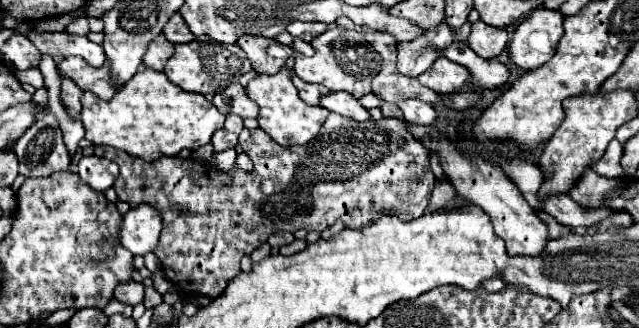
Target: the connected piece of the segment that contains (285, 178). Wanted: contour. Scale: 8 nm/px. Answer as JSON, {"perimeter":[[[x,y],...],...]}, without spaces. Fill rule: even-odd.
{"perimeter":[[[329,114],[319,136],[311,140],[311,144],[289,148],[279,148],[279,144],[261,128],[245,128],[243,132],[249,132],[249,148],[253,148],[255,168],[251,172],[221,172],[221,182],[215,182],[211,176],[213,172],[191,158],[181,160],[163,156],[155,162],[145,162],[111,146],[95,146],[95,156],[105,156],[117,162],[121,172],[113,188],[119,200],[127,202],[131,208],[147,202],[161,212],[163,226],[167,230],[161,232],[155,254],[161,260],[167,280],[177,284],[185,294],[205,294],[217,298],[225,292],[231,278],[239,274],[239,260],[265,244],[273,232],[323,232],[337,220],[341,220],[345,228],[357,230],[381,216],[397,216],[401,220],[423,216],[435,186],[435,176],[429,166],[427,148],[419,144],[407,126],[409,124],[399,118],[357,122],[339,114]]]}

